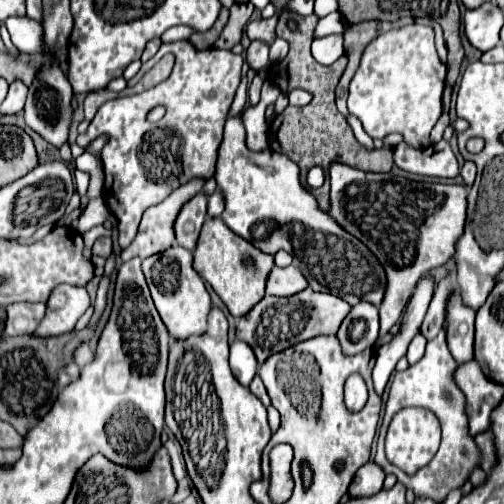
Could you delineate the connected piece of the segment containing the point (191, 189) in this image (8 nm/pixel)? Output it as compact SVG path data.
M193 180L187 182L185 186L177 188L169 198L165 198L161 204L151 206L145 210L137 238L133 240L131 246L121 250L121 260L127 262L133 256L149 258L153 254L165 252L169 246L175 244L175 234L173 234L173 222L185 202L193 198L203 188L205 180Z

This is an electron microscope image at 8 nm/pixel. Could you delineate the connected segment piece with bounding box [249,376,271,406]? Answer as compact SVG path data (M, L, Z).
M255 376L253 378L253 382L249 384L249 390L265 404L265 406L269 406L271 402L269 402L269 396L267 396L267 390L265 390L265 386L263 386L263 382L261 382L261 378L259 376Z

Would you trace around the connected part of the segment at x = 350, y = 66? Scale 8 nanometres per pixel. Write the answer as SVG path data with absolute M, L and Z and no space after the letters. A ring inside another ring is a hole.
M367 20L367 22L359 22L355 26L347 26L347 30L343 32L343 44L345 44L345 56L347 56L347 68L339 80L339 86L337 86L337 108L343 116L347 116L347 106L345 106L345 100L347 100L347 86L359 66L359 58L365 50L365 46L377 38L379 32L387 30L389 26L387 24L381 24L381 22L375 22L375 20Z

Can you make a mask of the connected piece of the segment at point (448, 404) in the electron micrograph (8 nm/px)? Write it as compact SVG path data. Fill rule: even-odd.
M441 332L437 338L427 342L427 350L425 356L409 366L405 372L397 372L393 382L391 382L391 390L389 390L389 400L385 406L385 414L379 429L377 439L377 452L374 461L383 466L383 470L387 474L395 474L397 480L401 484L405 484L407 488L415 490L417 498L431 498L435 502L443 502L447 498L447 494L453 488L459 488L463 482L467 482L469 472L479 466L479 448L473 442L473 436L467 434L467 418L465 418L465 398L461 394L461 390L457 388L457 384L453 382L453 370L457 368L457 362L453 360L453 356L449 354L447 342L445 342L445 332ZM407 406L421 406L431 410L441 424L443 436L441 436L441 448L437 450L437 454L433 456L433 460L423 466L421 470L417 470L413 476L399 472L397 466L393 466L387 458L385 458L385 438L391 418Z

